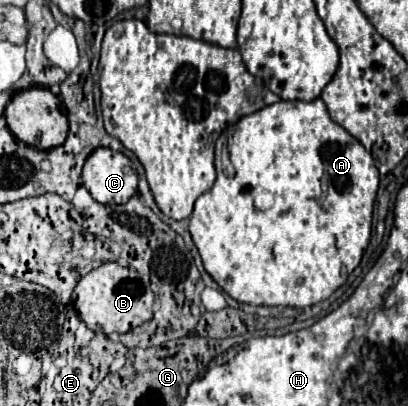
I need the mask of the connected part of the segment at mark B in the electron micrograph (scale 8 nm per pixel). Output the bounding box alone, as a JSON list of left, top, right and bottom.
[74,262,154,334]

